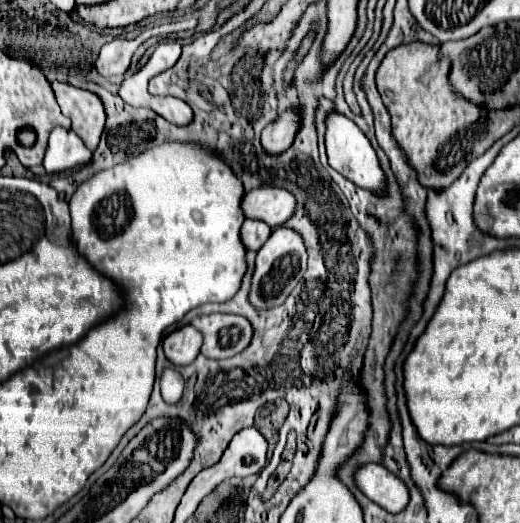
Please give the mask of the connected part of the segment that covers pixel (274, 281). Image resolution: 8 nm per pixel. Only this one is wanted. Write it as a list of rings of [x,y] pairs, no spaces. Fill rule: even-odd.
[[[276,227],[270,239],[264,243],[264,247],[258,251],[256,271],[250,289],[250,303],[258,309],[272,309],[276,305],[282,305],[286,297],[292,293],[292,289],[300,283],[306,269],[308,269],[308,251],[304,237],[288,227]]]

